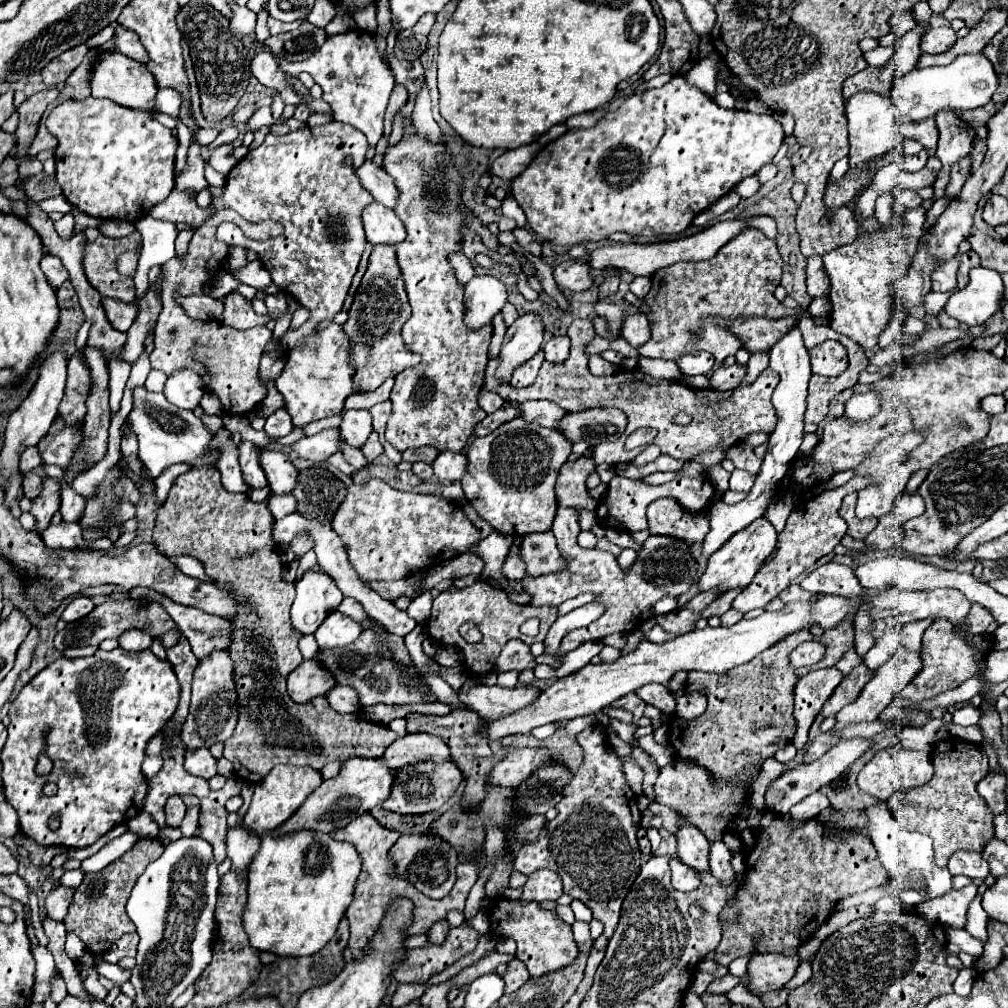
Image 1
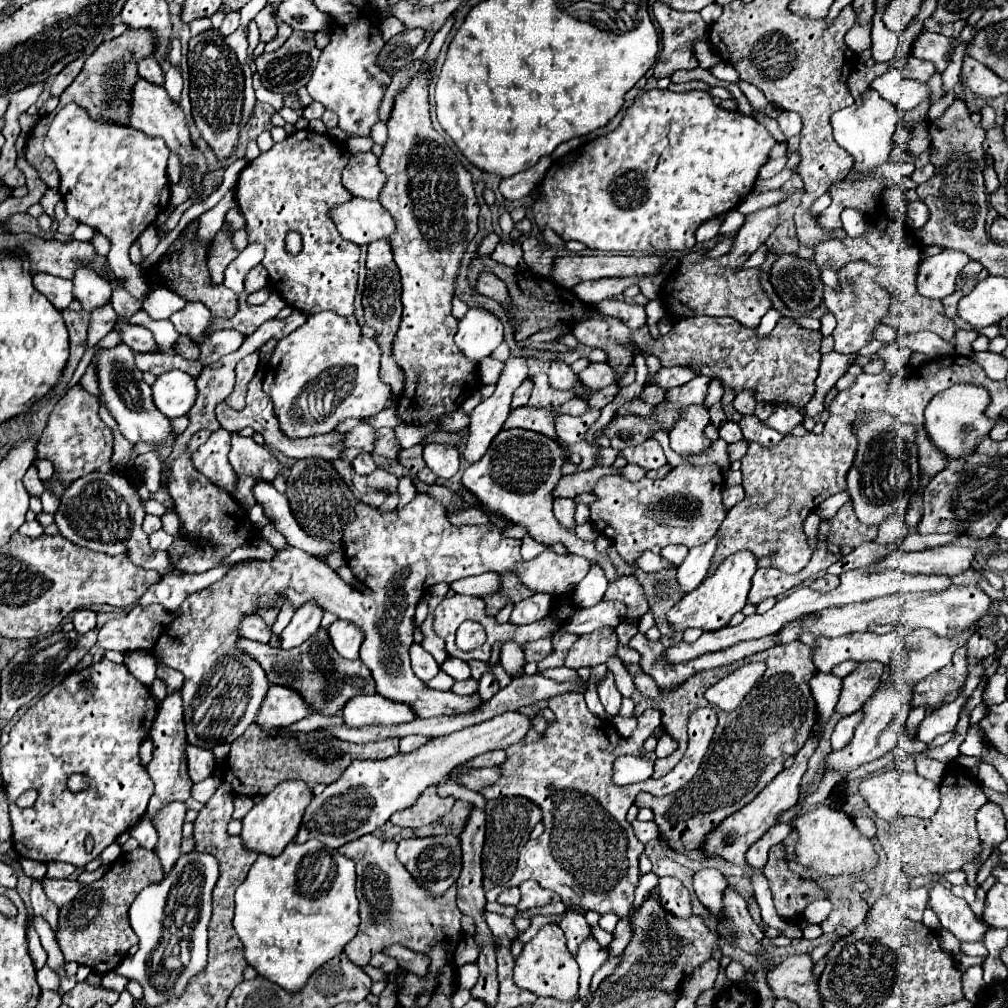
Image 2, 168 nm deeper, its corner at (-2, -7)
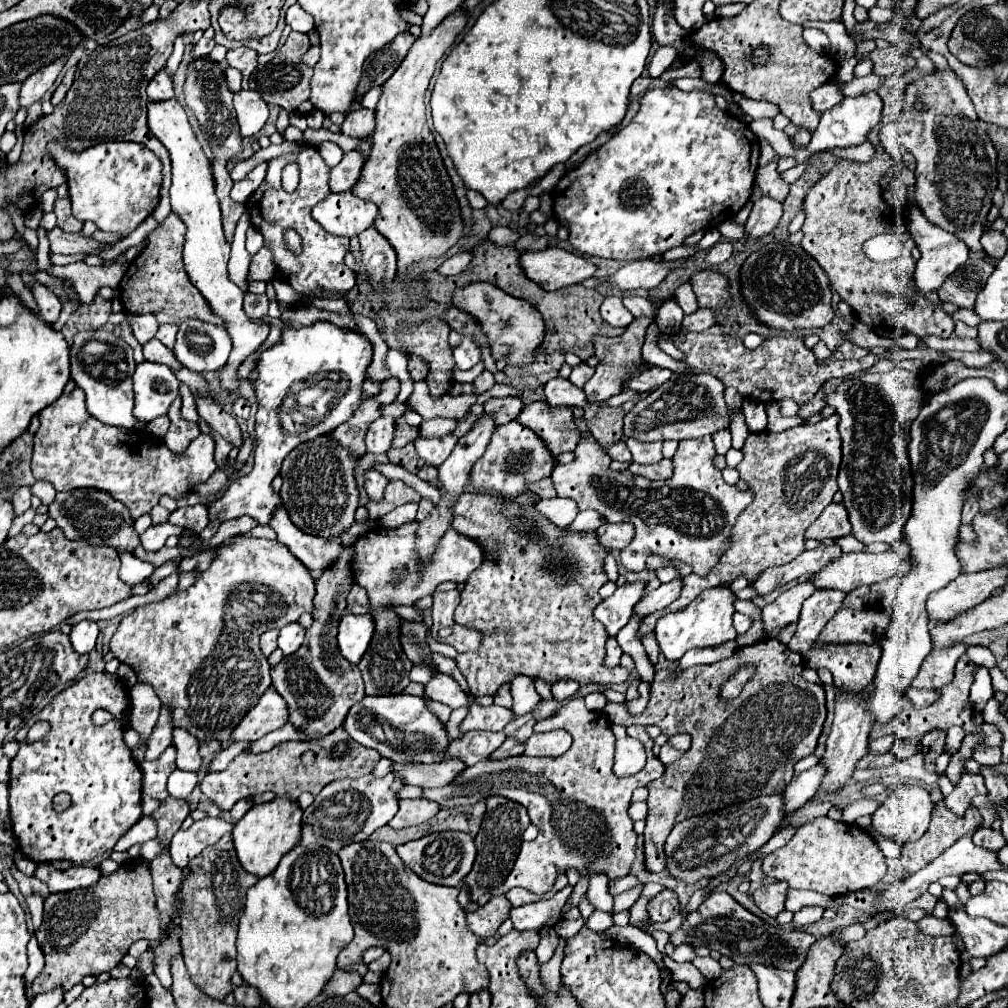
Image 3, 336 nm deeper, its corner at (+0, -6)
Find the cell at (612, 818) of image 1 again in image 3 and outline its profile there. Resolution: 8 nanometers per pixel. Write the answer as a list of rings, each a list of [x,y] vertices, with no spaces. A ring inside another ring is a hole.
[[[583,697],[571,699],[567,705],[557,709],[557,713],[546,719],[537,722],[534,728],[544,728],[546,731],[555,730],[556,728],[565,729],[567,733],[573,735],[573,745],[567,753],[559,757],[527,757],[527,755],[517,755],[517,757],[507,757],[501,761],[481,761],[473,767],[467,767],[453,783],[447,787],[439,789],[425,789],[423,797],[437,801],[441,807],[459,807],[459,805],[473,805],[479,801],[479,797],[491,797],[491,795],[501,795],[507,799],[513,799],[527,807],[531,823],[539,829],[537,839],[525,841],[521,845],[521,853],[507,875],[505,883],[501,885],[501,891],[507,893],[513,887],[523,887],[529,889],[537,895],[545,893],[551,889],[555,883],[555,877],[565,873],[567,869],[579,871],[581,877],[591,877],[595,873],[605,873],[611,881],[625,877],[631,871],[631,865],[635,861],[635,847],[637,847],[637,833],[633,831],[633,821],[627,815],[629,809],[629,799],[633,789],[647,785],[649,781],[659,779],[665,773],[665,765],[653,757],[651,753],[651,737],[647,735],[643,725],[631,725],[629,735],[637,737],[645,751],[647,751],[647,763],[645,767],[633,775],[633,777],[617,777],[613,773],[613,753],[615,753],[615,735],[611,733],[611,725],[601,711],[589,711],[585,707]]]

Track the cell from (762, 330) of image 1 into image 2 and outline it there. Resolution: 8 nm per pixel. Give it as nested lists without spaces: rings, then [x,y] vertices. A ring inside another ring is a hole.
[[[591,308],[591,318],[587,318],[587,322],[579,322],[573,334],[581,344],[599,348],[607,354],[607,364],[615,368],[613,372],[617,376],[617,382],[633,364],[635,352],[629,350],[629,344],[633,344],[643,350],[643,354],[657,356],[661,366],[665,368],[689,366],[701,376],[721,380],[723,388],[733,390],[735,394],[749,390],[753,392],[757,402],[787,402],[797,408],[803,408],[813,398],[815,378],[821,364],[821,334],[799,326],[793,318],[779,318],[777,326],[767,338],[757,338],[755,330],[739,326],[739,322],[735,322],[733,318],[691,316],[673,324],[669,334],[653,340],[647,326],[633,331],[623,326],[617,318],[601,318],[595,308]]]

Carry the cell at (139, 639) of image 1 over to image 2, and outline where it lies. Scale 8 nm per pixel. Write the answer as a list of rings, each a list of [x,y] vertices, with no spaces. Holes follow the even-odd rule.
[[[125,654],[125,666],[143,686],[151,688],[155,680],[155,660],[149,654]]]

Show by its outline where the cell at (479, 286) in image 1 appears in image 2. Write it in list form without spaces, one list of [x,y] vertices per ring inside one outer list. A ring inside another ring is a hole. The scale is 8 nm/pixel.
[[[471,308],[467,316],[459,322],[455,334],[455,344],[463,356],[479,366],[479,362],[489,356],[503,342],[503,324],[481,308]]]

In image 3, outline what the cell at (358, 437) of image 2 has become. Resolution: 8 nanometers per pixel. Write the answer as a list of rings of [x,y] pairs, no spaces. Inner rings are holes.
[[[379,417],[377,421],[373,421],[367,429],[365,435],[365,443],[367,443],[367,451],[369,453],[385,453],[391,447],[391,439],[393,439],[393,429],[395,429],[395,419],[389,417]]]

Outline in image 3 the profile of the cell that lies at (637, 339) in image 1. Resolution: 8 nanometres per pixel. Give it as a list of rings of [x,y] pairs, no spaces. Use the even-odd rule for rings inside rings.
[[[605,297],[601,305],[601,317],[613,327],[627,327],[633,321],[633,315],[625,309],[621,297]]]

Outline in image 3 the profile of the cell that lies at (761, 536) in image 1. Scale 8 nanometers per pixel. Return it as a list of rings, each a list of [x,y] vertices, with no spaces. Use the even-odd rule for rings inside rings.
[[[729,585],[723,587],[711,587],[705,589],[697,599],[691,601],[681,613],[667,613],[663,615],[655,625],[655,637],[659,641],[659,647],[663,655],[669,661],[679,661],[685,651],[695,647],[715,647],[725,641],[733,641],[737,637],[731,617],[735,613],[735,601],[737,595],[731,591]]]

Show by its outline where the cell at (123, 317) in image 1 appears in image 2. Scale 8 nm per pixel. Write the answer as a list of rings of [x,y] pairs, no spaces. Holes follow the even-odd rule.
[[[117,320],[117,326],[115,328],[119,328],[121,330],[121,338],[123,338],[123,342],[131,348],[131,350],[135,350],[135,352],[155,352],[155,350],[159,350],[159,346],[157,346],[157,342],[153,340],[153,334],[147,330],[147,328],[143,328],[143,326],[131,326],[129,322],[125,322],[125,320]]]

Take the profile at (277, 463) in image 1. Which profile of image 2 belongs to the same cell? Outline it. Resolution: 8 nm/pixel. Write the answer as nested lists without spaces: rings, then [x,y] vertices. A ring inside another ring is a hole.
[[[231,432],[229,464],[237,474],[257,476],[265,482],[271,482],[283,472],[283,466],[265,446],[259,446],[253,438],[245,438],[239,432]]]

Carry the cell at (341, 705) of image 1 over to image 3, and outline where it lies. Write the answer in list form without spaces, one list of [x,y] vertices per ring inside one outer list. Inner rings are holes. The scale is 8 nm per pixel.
[[[407,693],[399,695],[365,695],[363,701],[349,709],[343,729],[361,745],[377,749],[383,757],[393,759],[395,763],[439,763],[445,759],[445,747],[449,743],[443,723],[425,707],[423,697],[413,697]]]

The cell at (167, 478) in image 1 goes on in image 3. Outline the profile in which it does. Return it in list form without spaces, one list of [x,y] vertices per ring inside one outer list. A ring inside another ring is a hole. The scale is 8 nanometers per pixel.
[[[73,389],[69,395],[61,395],[45,407],[39,413],[39,421],[41,427],[35,433],[31,461],[35,479],[51,481],[59,491],[69,491],[75,487],[105,489],[129,507],[133,519],[149,513],[161,495],[171,495],[177,499],[189,491],[189,485],[205,481],[217,471],[213,459],[215,441],[211,435],[201,433],[191,441],[181,457],[175,457],[159,439],[143,437],[145,433],[141,431],[127,433],[125,429],[97,421],[85,409],[85,395],[81,389]]]

